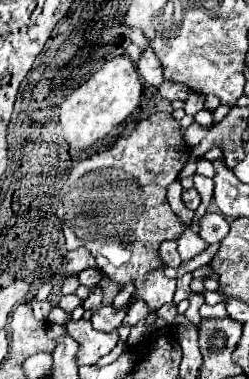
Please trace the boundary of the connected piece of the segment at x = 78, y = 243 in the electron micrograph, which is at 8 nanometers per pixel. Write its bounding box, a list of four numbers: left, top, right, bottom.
[58,113,190,309]

